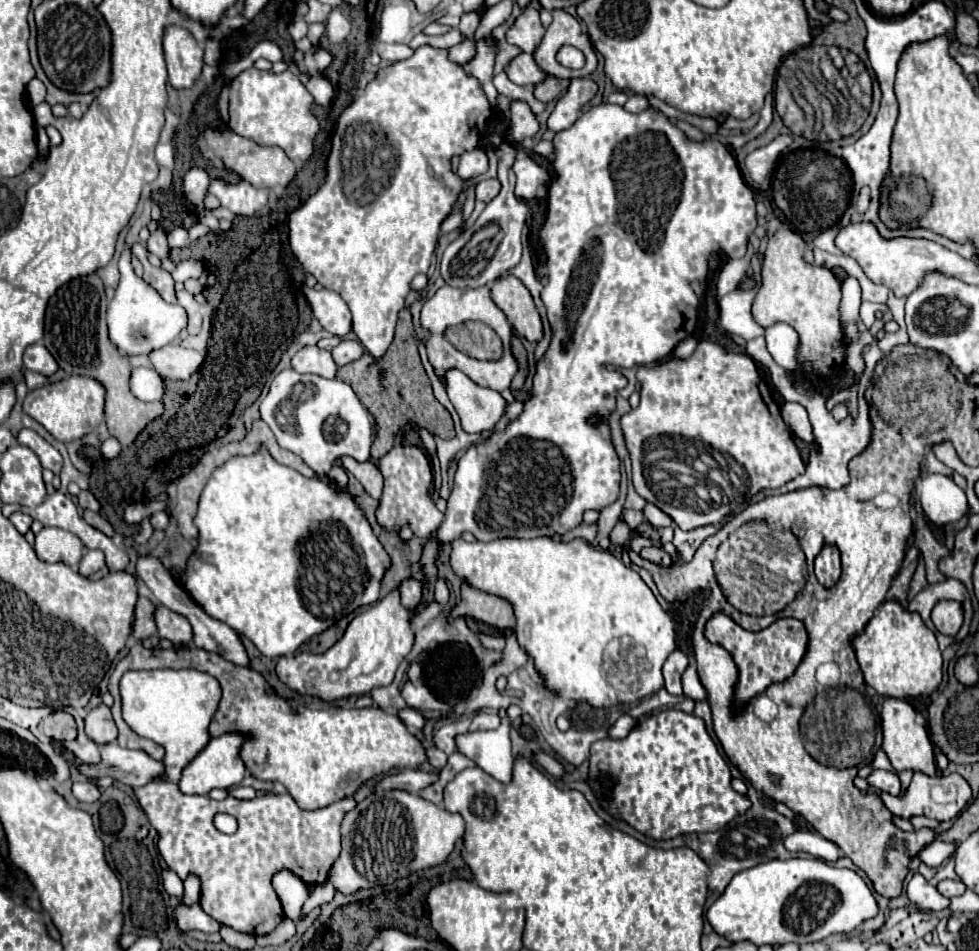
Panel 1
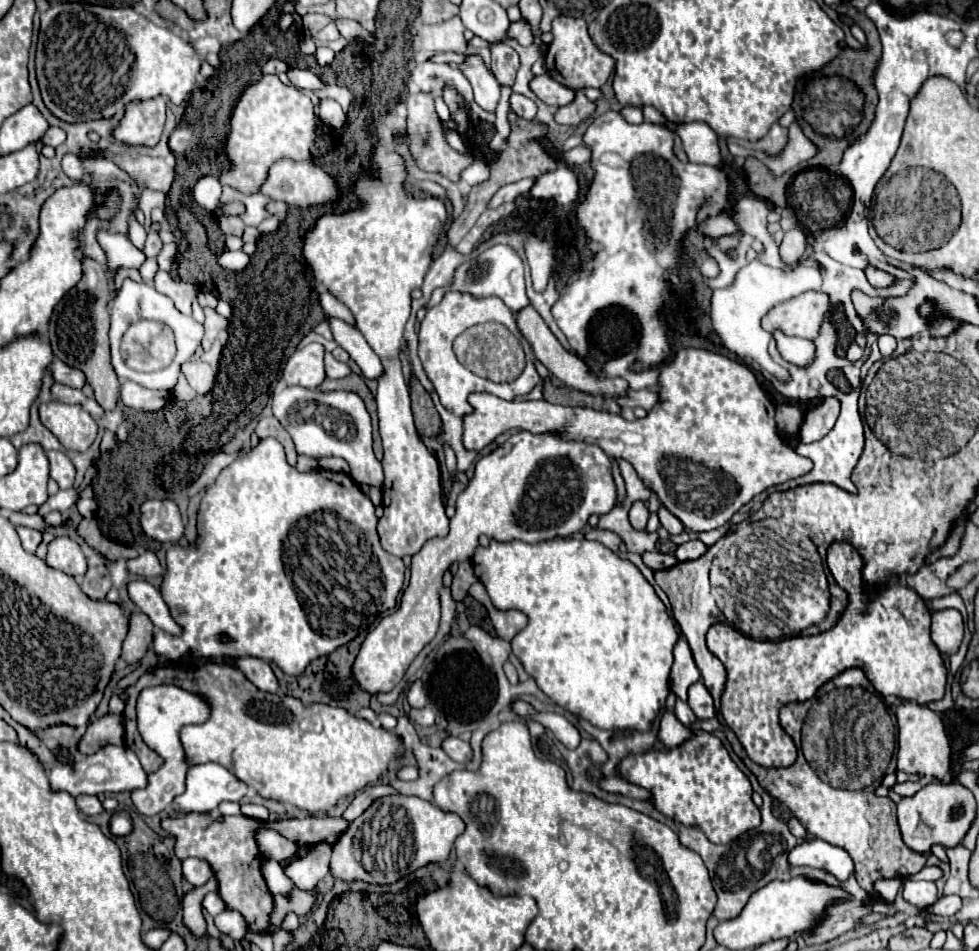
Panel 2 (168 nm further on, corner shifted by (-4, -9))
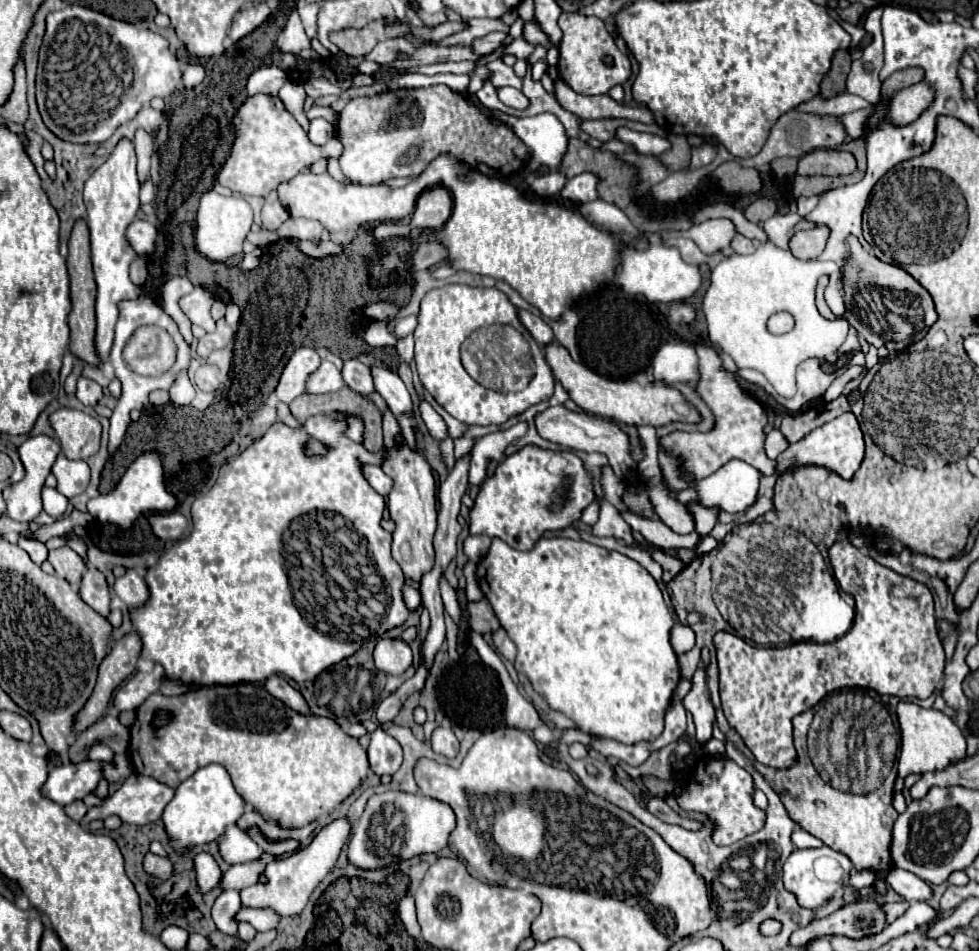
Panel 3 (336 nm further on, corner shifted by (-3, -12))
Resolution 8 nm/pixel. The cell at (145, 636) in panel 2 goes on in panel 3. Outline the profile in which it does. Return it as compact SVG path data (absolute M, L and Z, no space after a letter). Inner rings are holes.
M135 629L111 647L111 651L105 655L99 667L97 687L89 697L89 701L85 703L81 715L77 715L77 723L75 723L77 733L85 731L99 717L103 717L113 689L121 685L135 671L139 655L141 655L141 635Z

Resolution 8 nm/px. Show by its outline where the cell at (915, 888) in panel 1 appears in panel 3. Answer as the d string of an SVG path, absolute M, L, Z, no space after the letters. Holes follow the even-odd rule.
M905 869L889 871L885 881L909 903L913 903L913 901L929 901L933 897L931 887L923 879L919 879L917 875L909 873Z

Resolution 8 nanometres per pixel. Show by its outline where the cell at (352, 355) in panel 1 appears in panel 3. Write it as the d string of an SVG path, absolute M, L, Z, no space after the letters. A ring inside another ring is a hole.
M323 361L321 367L309 377L309 393L331 393L331 391L339 391L343 387L343 377L341 371L331 363L331 361Z

